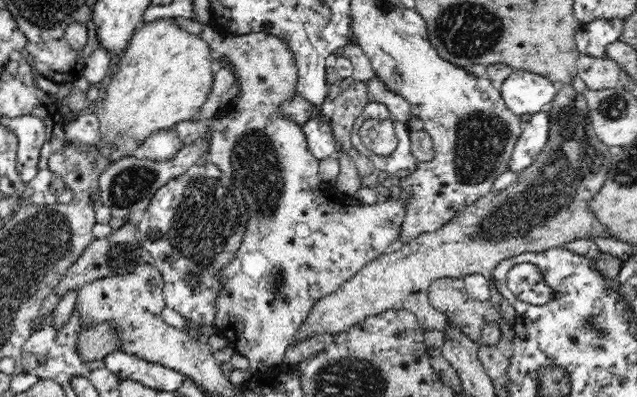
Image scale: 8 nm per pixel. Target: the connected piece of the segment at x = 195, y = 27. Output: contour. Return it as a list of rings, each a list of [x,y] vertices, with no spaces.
[[[183,17],[173,18],[175,23],[181,27],[181,29],[195,34],[205,40],[215,55],[219,55],[222,58],[227,58],[234,66],[238,78],[240,78],[240,91],[236,98],[226,108],[219,109],[214,117],[199,121],[199,119],[191,118],[189,120],[177,123],[173,126],[173,130],[177,132],[177,135],[184,144],[193,144],[197,142],[203,134],[208,134],[210,143],[204,154],[204,160],[202,164],[211,163],[215,164],[222,170],[223,174],[229,176],[234,182],[234,186],[243,194],[246,206],[249,210],[249,223],[246,227],[245,235],[239,250],[235,254],[233,260],[229,260],[219,272],[217,272],[217,279],[221,281],[221,292],[216,301],[216,316],[214,320],[214,328],[217,329],[217,333],[223,336],[227,340],[227,346],[231,348],[235,353],[245,356],[249,361],[249,369],[252,373],[259,371],[271,370],[277,367],[284,360],[284,354],[290,347],[289,344],[295,340],[295,336],[301,328],[301,325],[307,320],[307,316],[311,313],[313,306],[325,296],[335,292],[341,284],[346,280],[349,280],[357,271],[360,271],[366,264],[369,264],[372,260],[375,260],[379,255],[384,252],[388,252],[393,244],[397,244],[399,238],[401,238],[401,228],[404,224],[405,213],[408,210],[407,194],[403,192],[402,197],[399,200],[393,200],[389,198],[386,202],[379,202],[379,204],[361,205],[358,202],[346,197],[339,192],[335,196],[329,196],[328,192],[323,190],[323,181],[318,174],[319,161],[309,151],[307,147],[307,141],[305,140],[305,133],[301,129],[299,123],[291,119],[284,118],[279,113],[279,106],[293,98],[296,95],[295,88],[297,86],[297,61],[295,61],[295,55],[289,47],[289,43],[285,41],[285,38],[267,35],[264,32],[249,33],[244,35],[231,35],[221,36],[219,32],[215,31],[209,24],[201,24],[197,20],[186,19]]]

